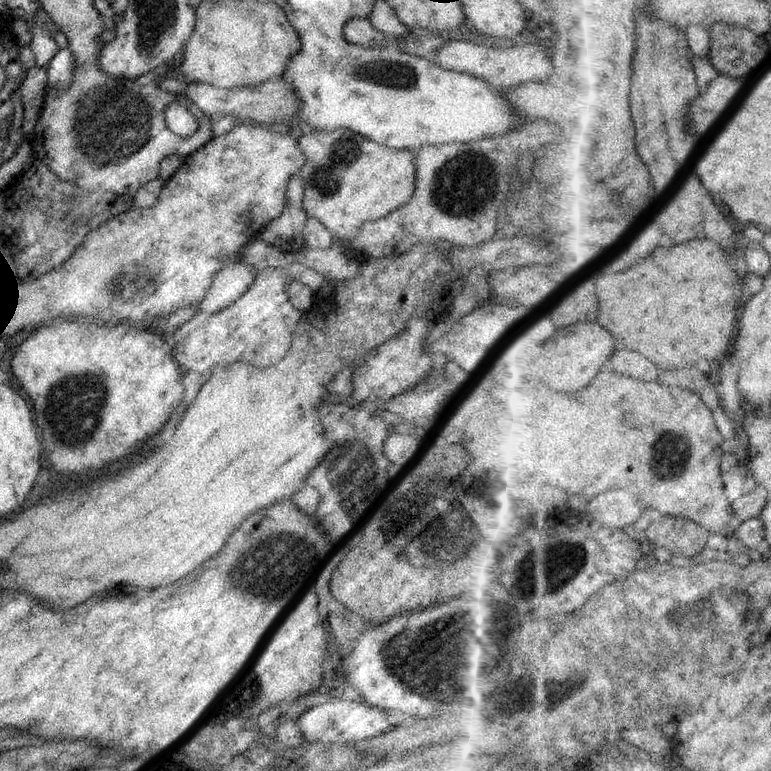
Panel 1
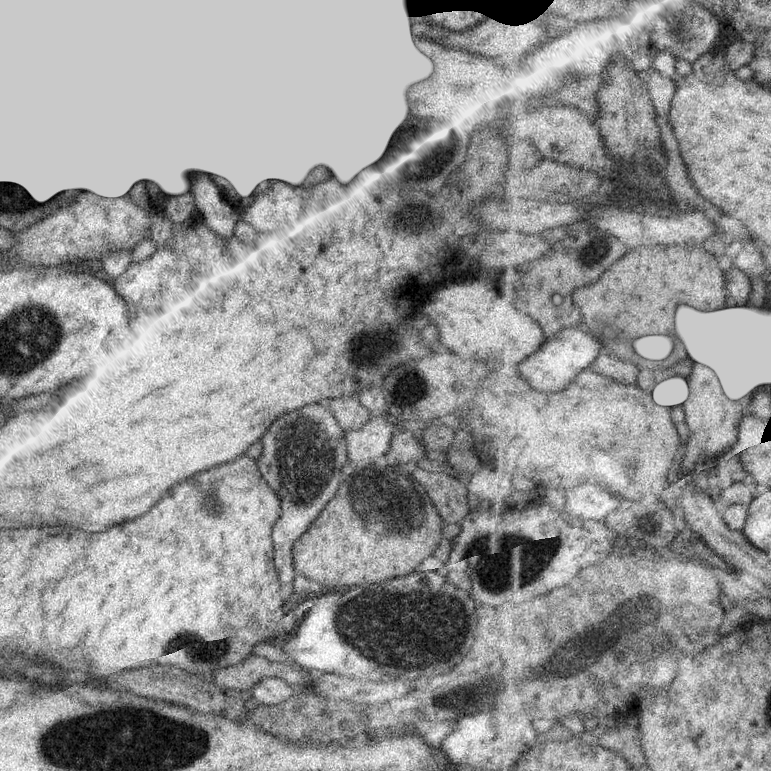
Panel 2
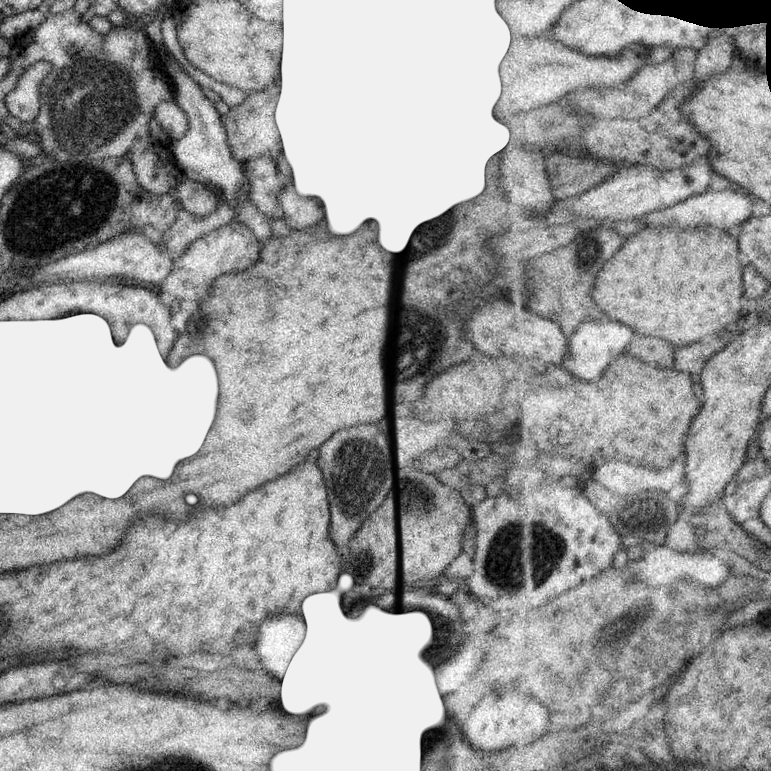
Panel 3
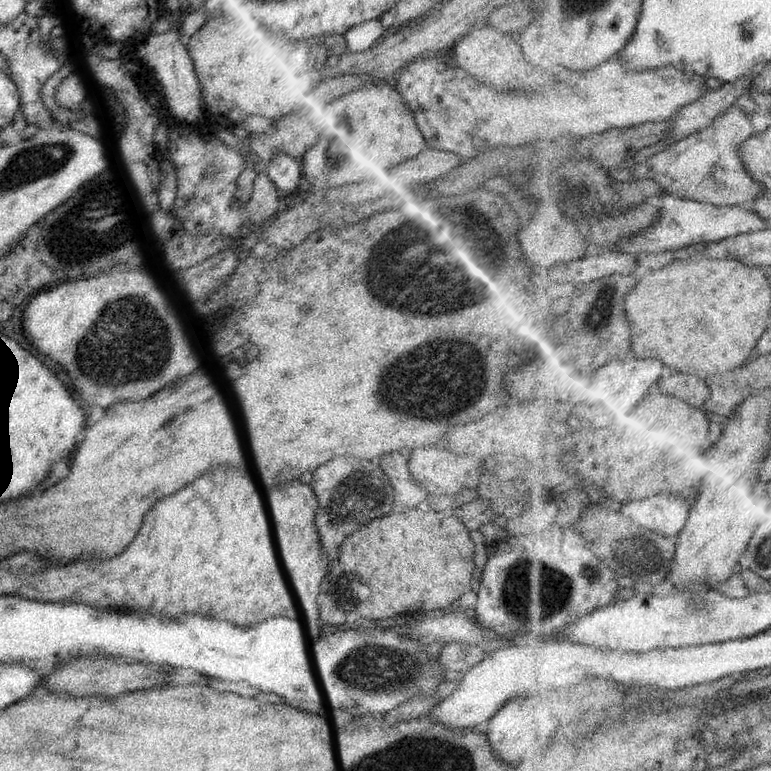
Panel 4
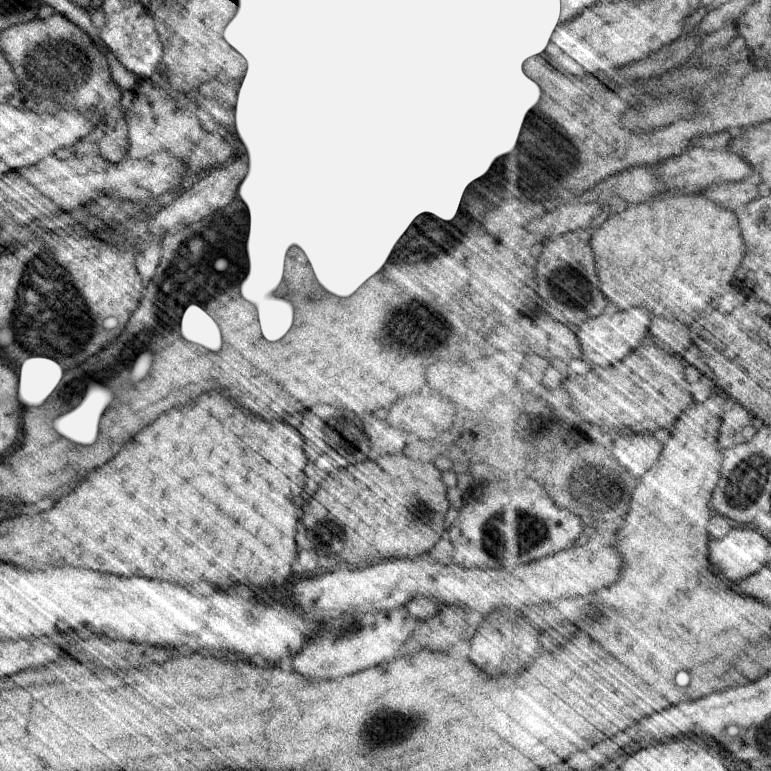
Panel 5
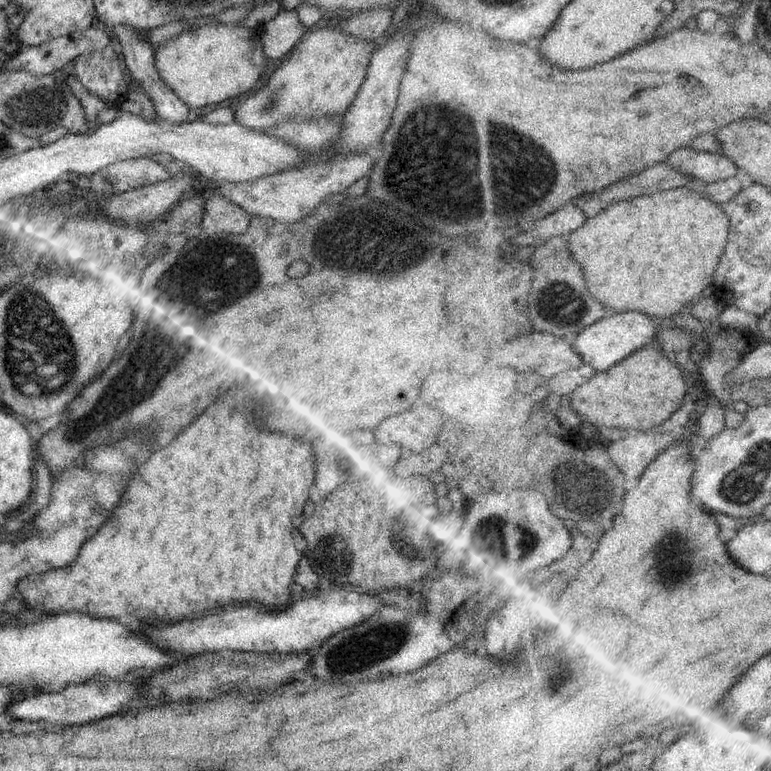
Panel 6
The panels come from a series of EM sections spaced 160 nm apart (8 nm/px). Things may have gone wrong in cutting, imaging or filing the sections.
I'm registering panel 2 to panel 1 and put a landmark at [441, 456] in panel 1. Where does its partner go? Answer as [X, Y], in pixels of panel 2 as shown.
[407, 439]

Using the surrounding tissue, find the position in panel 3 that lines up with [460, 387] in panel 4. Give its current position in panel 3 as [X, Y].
[433, 352]

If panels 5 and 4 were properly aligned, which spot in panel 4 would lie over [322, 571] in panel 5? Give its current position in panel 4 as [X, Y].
[341, 620]

